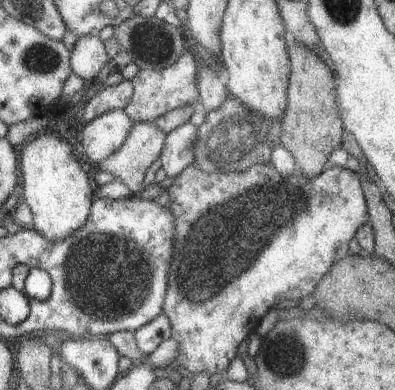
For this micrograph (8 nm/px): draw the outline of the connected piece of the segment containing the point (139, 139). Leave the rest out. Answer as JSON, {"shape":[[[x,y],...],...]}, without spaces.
{"shape":[[[135,122],[122,148],[102,160],[98,166],[101,171],[110,172],[116,178],[125,182],[134,195],[141,194],[147,187],[143,182],[144,174],[146,174],[146,170],[150,168],[152,162],[160,156],[162,148],[164,148],[166,135],[151,122]]]}

